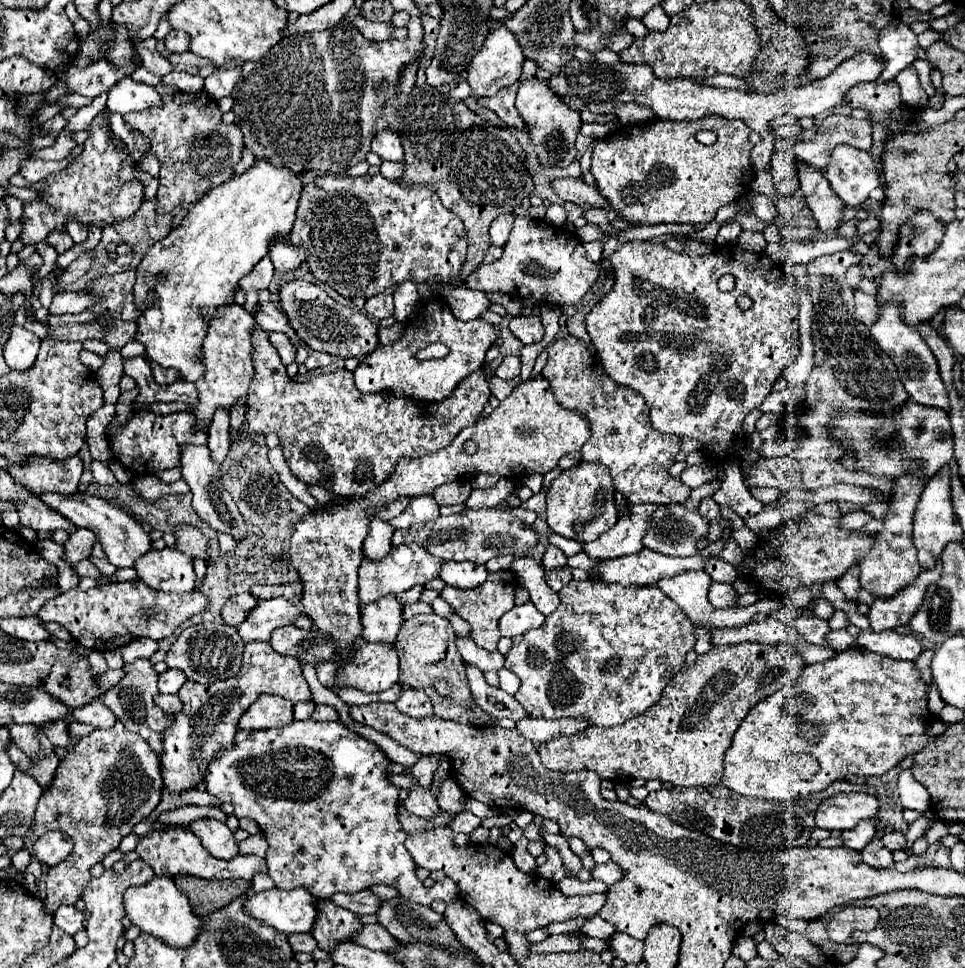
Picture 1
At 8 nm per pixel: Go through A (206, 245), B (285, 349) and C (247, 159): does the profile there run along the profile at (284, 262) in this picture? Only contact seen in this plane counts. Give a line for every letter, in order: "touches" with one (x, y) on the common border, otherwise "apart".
A: touches (274, 243)
B: apart
C: apart

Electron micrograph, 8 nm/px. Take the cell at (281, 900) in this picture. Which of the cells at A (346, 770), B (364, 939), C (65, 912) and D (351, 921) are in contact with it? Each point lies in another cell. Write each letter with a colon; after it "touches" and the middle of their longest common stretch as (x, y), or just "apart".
A: touches (296, 888)
B: apart
C: apart
D: touches (315, 917)

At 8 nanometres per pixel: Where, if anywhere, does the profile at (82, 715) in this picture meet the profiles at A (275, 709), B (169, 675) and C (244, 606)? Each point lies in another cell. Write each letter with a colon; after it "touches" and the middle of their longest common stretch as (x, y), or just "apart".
A: apart
B: apart
C: apart

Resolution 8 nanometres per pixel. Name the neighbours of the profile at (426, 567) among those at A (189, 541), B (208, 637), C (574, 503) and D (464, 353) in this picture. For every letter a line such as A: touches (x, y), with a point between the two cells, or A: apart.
A: apart
B: apart
C: apart
D: apart

